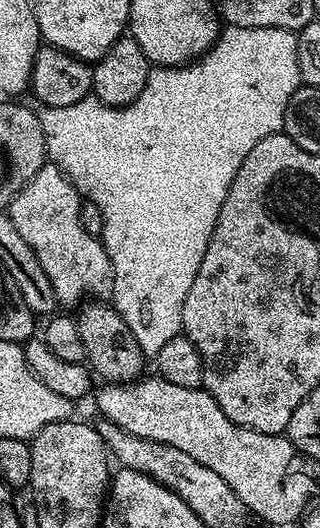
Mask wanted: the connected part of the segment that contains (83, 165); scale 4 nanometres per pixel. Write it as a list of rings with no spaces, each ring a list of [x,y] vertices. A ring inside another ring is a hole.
[[[226,26],[215,39],[213,46],[200,58],[186,63],[184,66],[154,66],[147,77],[147,85],[135,101],[126,107],[109,107],[100,103],[96,97],[83,101],[75,101],[75,105],[62,107],[42,106],[37,111],[37,119],[43,129],[45,138],[45,154],[48,162],[54,163],[64,175],[73,182],[88,202],[99,207],[103,217],[102,233],[99,236],[107,249],[107,257],[111,257],[113,270],[113,293],[111,302],[117,308],[123,321],[127,321],[127,329],[135,333],[135,341],[139,341],[139,349],[146,357],[155,357],[159,349],[163,349],[171,337],[182,334],[181,318],[183,317],[183,301],[191,289],[191,281],[195,281],[195,273],[199,273],[199,265],[203,261],[203,253],[207,253],[207,245],[211,241],[211,233],[215,229],[215,221],[219,217],[219,209],[223,209],[223,201],[227,201],[227,193],[231,189],[231,181],[235,173],[239,173],[239,165],[247,161],[247,153],[263,141],[263,137],[276,135],[284,128],[287,101],[302,86],[303,80],[299,61],[297,60],[297,37],[287,29],[278,27],[231,27]]]

